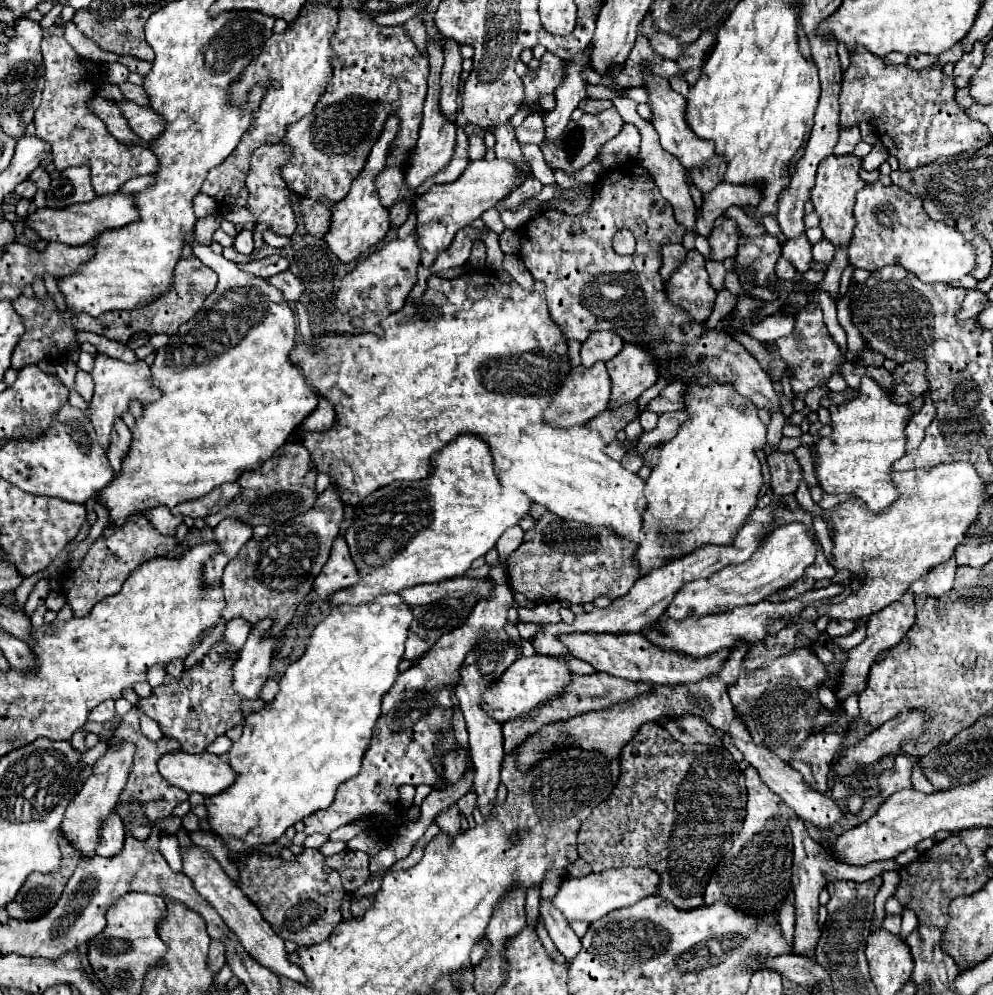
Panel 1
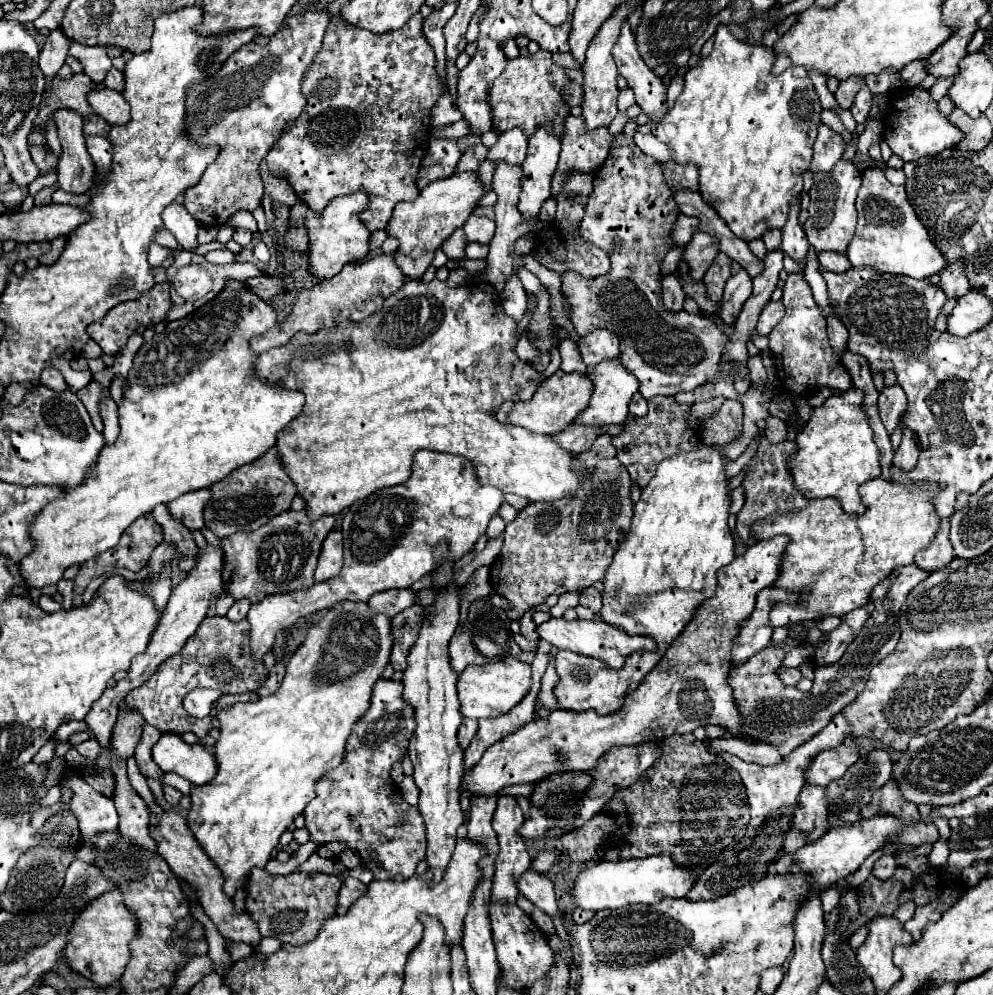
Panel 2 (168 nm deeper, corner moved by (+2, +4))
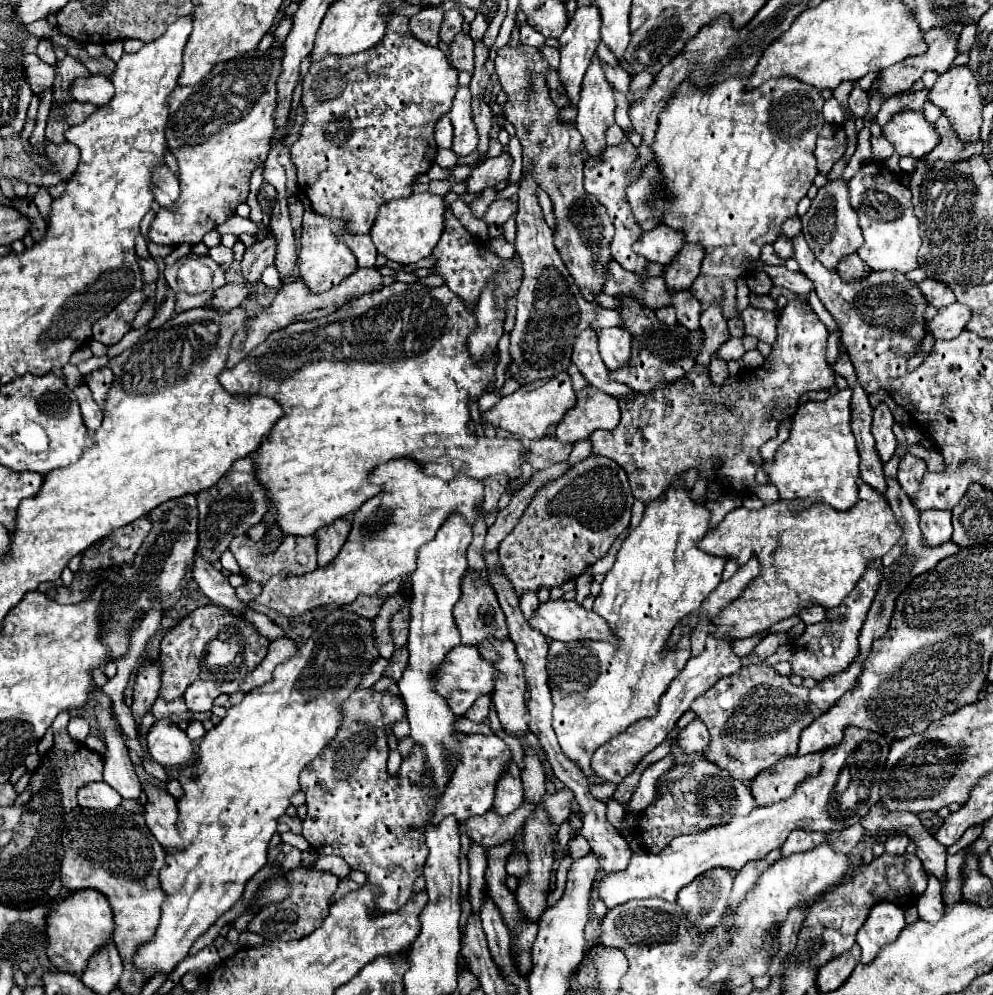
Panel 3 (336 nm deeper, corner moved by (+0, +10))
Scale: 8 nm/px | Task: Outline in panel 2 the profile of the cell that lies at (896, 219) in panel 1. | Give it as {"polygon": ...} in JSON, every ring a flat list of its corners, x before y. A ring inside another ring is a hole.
{"polygon":[[866,168,862,172,862,186,856,198,856,210,858,226,846,252,854,268,870,266,878,272,930,278,934,274,940,274,948,266,948,258,940,254,940,248,936,246,924,224,920,224,920,218,910,206,904,186,890,184,880,168]]}

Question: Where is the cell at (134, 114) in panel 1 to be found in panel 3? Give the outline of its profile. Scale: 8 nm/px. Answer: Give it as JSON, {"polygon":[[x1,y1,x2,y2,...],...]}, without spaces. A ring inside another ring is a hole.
{"polygon":[[88,76,82,80,74,80,70,84,70,96,76,102,90,102,94,106,104,106,114,96,114,86,106,76]]}

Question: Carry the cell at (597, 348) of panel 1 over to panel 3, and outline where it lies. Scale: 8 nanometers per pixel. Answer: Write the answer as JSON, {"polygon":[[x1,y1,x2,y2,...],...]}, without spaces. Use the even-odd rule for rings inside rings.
{"polygon":[[604,328,598,336,600,356,608,370,630,362,630,332,624,328]]}

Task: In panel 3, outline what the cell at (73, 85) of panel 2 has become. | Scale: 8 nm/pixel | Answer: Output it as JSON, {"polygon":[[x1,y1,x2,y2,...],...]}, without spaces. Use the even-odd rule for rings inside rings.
{"polygon":[[22,54,22,66,26,68,26,78,30,80,32,92,38,96,54,84,54,66,44,64,36,54]]}

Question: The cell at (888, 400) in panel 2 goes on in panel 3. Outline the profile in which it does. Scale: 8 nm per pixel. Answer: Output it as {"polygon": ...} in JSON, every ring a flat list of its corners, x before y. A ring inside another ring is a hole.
{"polygon":[[884,402,878,404,878,408,874,410,872,436,874,436,876,452,878,452,882,464,886,464,896,450,896,436,892,432,892,424,894,424,894,418,892,418,890,408]]}

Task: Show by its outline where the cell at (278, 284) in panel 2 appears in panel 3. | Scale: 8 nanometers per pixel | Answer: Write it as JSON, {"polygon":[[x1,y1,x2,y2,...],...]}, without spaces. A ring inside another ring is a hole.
{"polygon":[[224,284,214,290,214,296,206,306,220,310,220,312,230,312,254,290,256,286,250,286,250,284]]}

